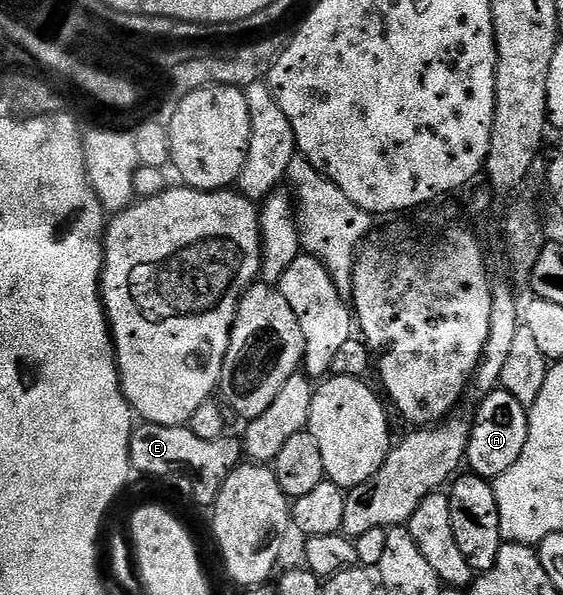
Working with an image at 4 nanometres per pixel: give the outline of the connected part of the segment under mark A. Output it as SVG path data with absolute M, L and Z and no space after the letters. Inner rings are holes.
M497 390L484 397L475 409L476 416L471 417L472 433L468 435L468 451L466 464L475 475L492 482L496 477L506 474L514 462L518 462L518 454L522 454L522 446L526 446L528 437L528 409L514 398L514 394Z

